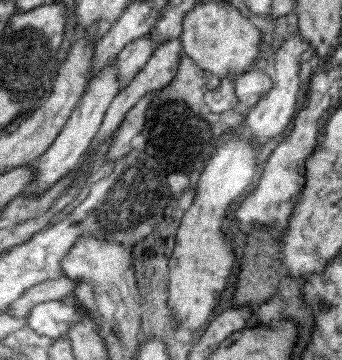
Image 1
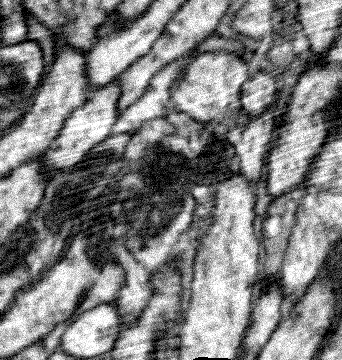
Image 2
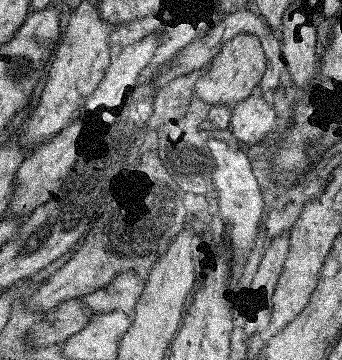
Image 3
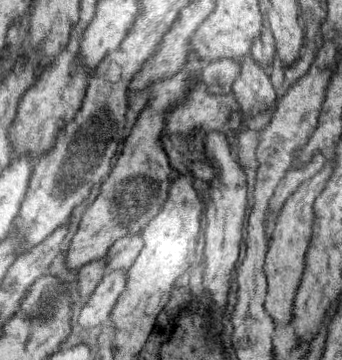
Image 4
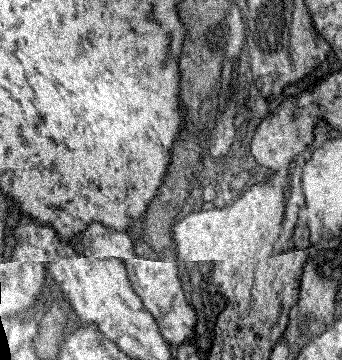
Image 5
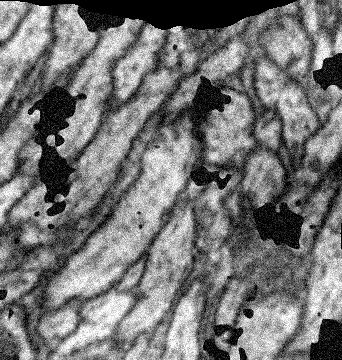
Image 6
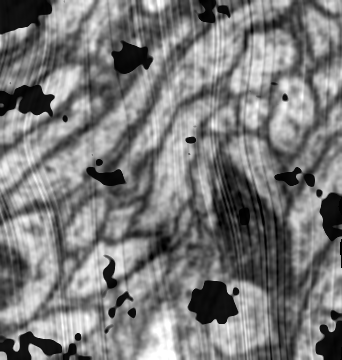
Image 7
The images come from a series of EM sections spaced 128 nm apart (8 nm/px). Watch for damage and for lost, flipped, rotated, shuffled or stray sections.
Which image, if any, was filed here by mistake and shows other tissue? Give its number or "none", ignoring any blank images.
5

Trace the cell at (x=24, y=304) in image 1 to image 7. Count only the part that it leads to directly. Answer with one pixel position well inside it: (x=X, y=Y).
(x=119, y=223)

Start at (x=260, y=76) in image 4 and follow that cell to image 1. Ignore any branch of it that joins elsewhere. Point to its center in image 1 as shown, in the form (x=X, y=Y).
(x=251, y=85)

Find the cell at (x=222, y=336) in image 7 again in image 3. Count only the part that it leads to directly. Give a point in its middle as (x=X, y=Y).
(x=322, y=218)

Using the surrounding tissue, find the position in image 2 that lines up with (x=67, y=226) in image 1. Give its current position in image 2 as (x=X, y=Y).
(x=66, y=260)

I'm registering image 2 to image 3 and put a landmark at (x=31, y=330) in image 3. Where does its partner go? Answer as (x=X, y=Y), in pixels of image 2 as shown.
(x=24, y=358)

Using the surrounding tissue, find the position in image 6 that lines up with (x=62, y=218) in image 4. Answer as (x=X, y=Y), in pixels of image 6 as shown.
(x=15, y=271)

